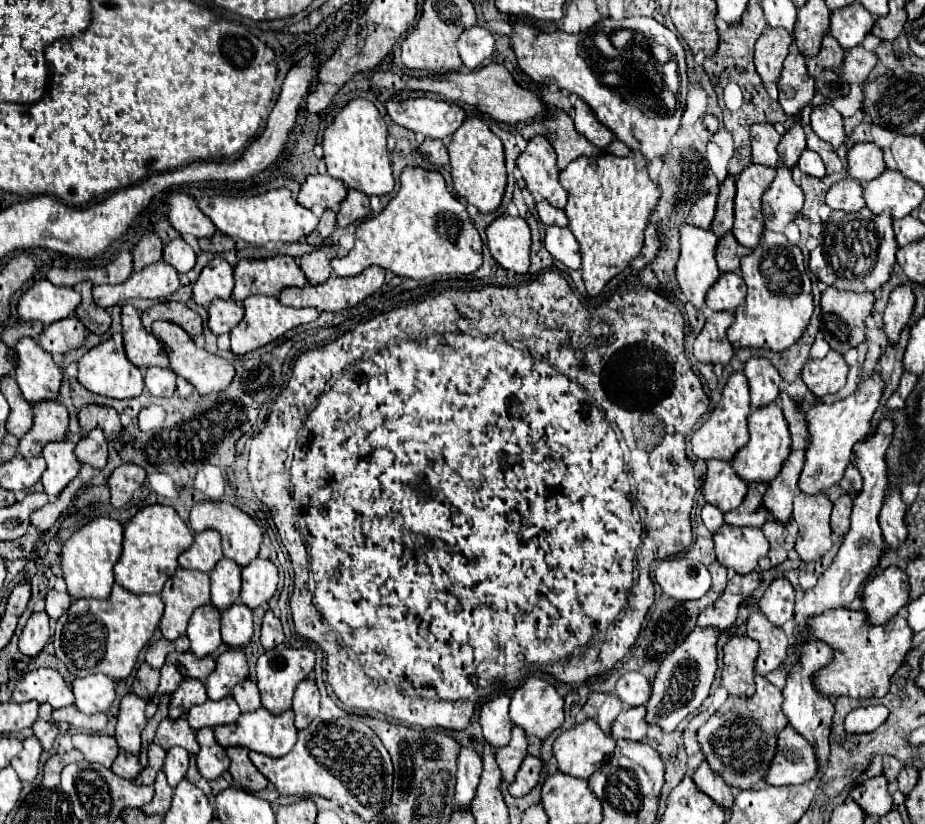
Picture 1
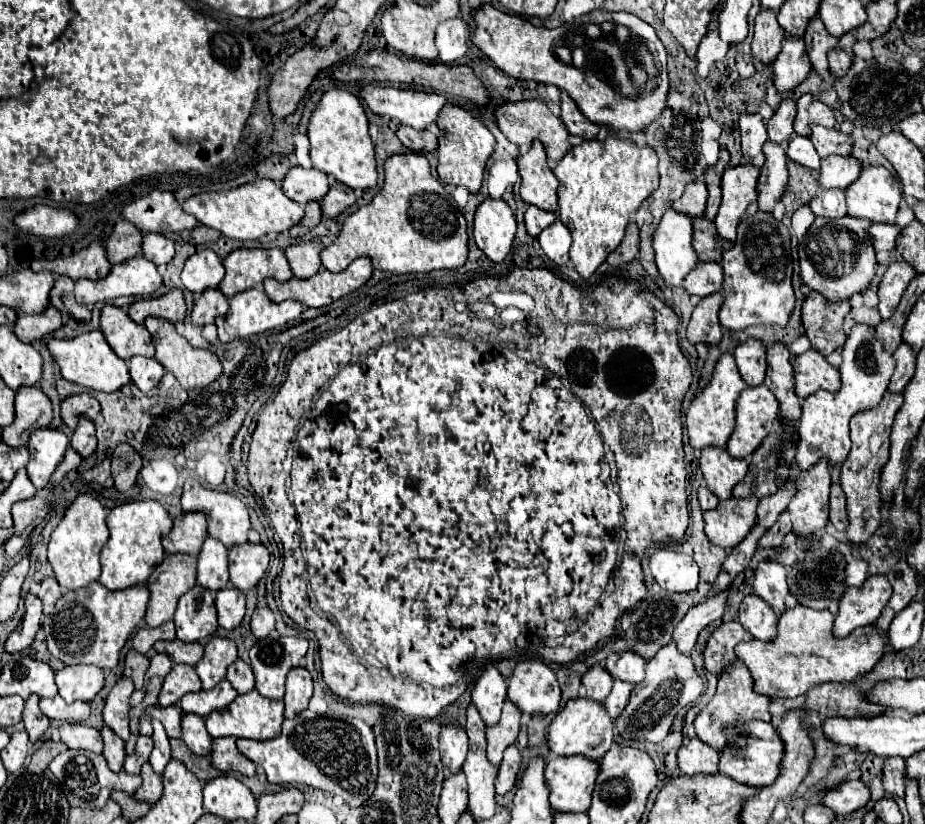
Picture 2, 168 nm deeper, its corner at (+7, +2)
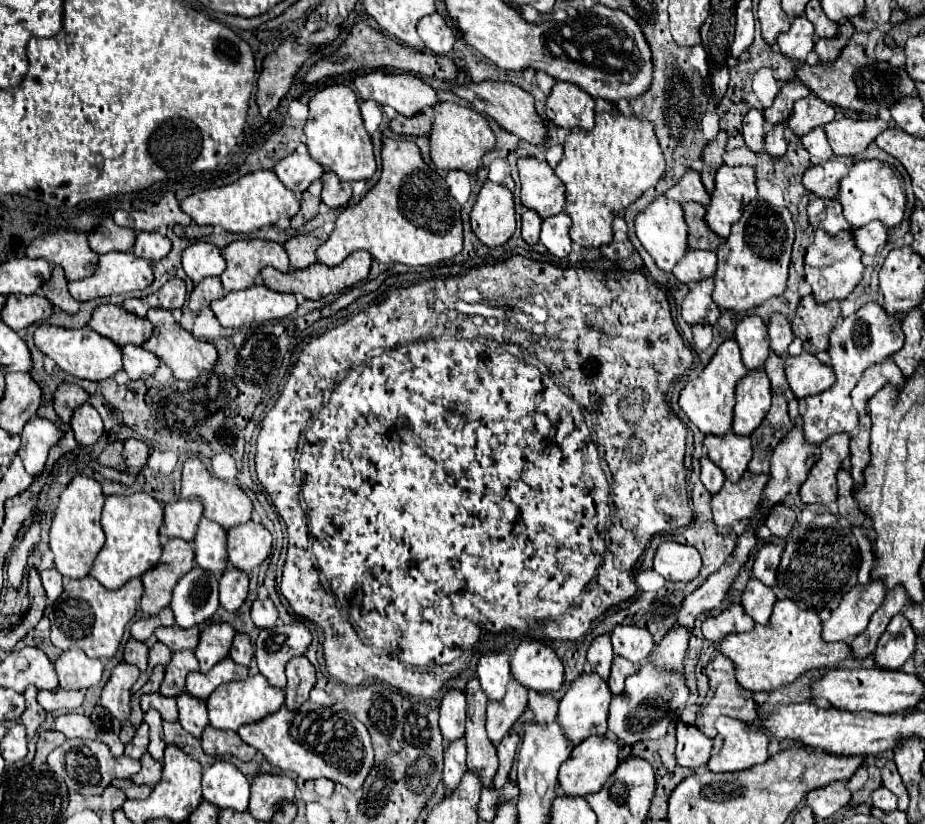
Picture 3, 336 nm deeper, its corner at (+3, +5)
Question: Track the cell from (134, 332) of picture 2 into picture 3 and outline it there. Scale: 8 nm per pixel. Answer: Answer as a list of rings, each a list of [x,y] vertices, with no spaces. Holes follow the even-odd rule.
[[[99,305],[93,311],[89,327],[119,347],[129,343],[143,345],[153,333],[153,325],[147,319],[131,315],[119,305]]]

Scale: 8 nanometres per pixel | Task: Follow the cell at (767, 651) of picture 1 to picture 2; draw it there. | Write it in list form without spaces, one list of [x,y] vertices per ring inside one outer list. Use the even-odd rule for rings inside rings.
[[[757,594],[743,598],[739,608],[739,622],[753,634],[753,638],[771,642],[777,636],[777,616],[773,608]]]

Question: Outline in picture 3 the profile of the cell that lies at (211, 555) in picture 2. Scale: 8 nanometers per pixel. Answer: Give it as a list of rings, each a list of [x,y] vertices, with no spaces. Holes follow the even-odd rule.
[[[209,519],[199,521],[195,535],[195,563],[221,577],[227,569],[227,537],[225,529]]]

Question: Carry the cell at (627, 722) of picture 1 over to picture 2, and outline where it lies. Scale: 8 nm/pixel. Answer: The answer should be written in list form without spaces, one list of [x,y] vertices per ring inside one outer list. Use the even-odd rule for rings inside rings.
[[[615,680],[613,682],[611,694],[605,700],[605,708],[607,708],[607,712],[609,712],[611,718],[613,716],[619,716],[619,712],[627,704],[627,698],[631,694],[631,688],[633,688],[633,684],[629,684],[629,682],[623,682],[623,680]]]

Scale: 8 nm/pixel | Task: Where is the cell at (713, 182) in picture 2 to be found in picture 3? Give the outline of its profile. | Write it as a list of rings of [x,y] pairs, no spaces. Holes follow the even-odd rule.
[[[719,131],[719,135],[715,137],[715,141],[703,149],[703,157],[701,157],[703,159],[701,179],[703,179],[703,185],[705,185],[705,189],[707,189],[709,195],[715,189],[715,173],[723,165],[725,145],[727,145],[727,133],[725,131]]]

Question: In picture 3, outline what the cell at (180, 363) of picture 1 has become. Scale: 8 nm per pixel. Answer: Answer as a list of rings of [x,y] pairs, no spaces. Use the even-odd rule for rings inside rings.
[[[151,309],[147,313],[147,319],[153,323],[153,335],[151,339],[143,345],[143,349],[155,353],[175,375],[175,379],[181,379],[181,381],[193,381],[195,377],[199,377],[199,373],[203,371],[209,371],[215,367],[215,361],[219,359],[217,357],[217,349],[207,343],[207,341],[199,341],[195,339],[189,331],[185,331],[171,315],[171,311],[167,309]]]

